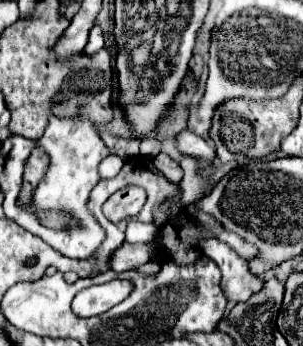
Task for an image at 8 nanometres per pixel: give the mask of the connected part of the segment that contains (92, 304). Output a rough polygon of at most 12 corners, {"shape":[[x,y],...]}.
{"shape":[[129,281],[91,285],[73,299],[79,317],[95,317],[131,293]]}

